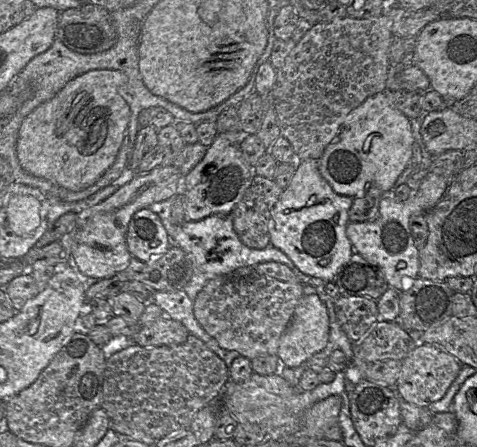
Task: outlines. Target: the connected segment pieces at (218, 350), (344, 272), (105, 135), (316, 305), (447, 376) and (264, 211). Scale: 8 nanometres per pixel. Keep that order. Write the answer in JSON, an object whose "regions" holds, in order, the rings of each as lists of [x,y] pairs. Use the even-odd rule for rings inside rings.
{"regions":[[[[183,289],[171,292],[155,291],[147,303],[158,305],[167,317],[184,325],[190,334],[203,341],[212,352],[221,358],[227,368],[231,366],[235,358],[240,356],[236,351],[221,348],[217,341],[201,327],[193,313],[193,301]]],[[[360,254],[352,255],[333,282],[340,296],[358,296],[378,300],[389,288],[382,271]]],[[[97,69],[90,70],[76,78],[70,80],[53,98],[37,106],[30,112],[22,121],[19,131],[16,146],[16,155],[20,166],[26,172],[40,178],[53,181],[60,187],[70,191],[80,191],[93,183],[95,183],[101,175],[113,164],[119,148],[123,141],[123,136],[127,128],[130,116],[130,109],[124,98],[122,90],[127,83],[127,76],[119,70]]],[[[304,294],[280,337],[276,356],[281,366],[295,368],[329,344],[328,312],[316,294]]],[[[417,344],[401,361],[401,372],[395,389],[400,399],[427,408],[431,403],[443,398],[461,367],[459,361],[443,349],[432,344]]],[[[254,175],[233,208],[233,229],[247,247],[263,249],[271,245],[268,223],[282,190],[273,179]]]]}

